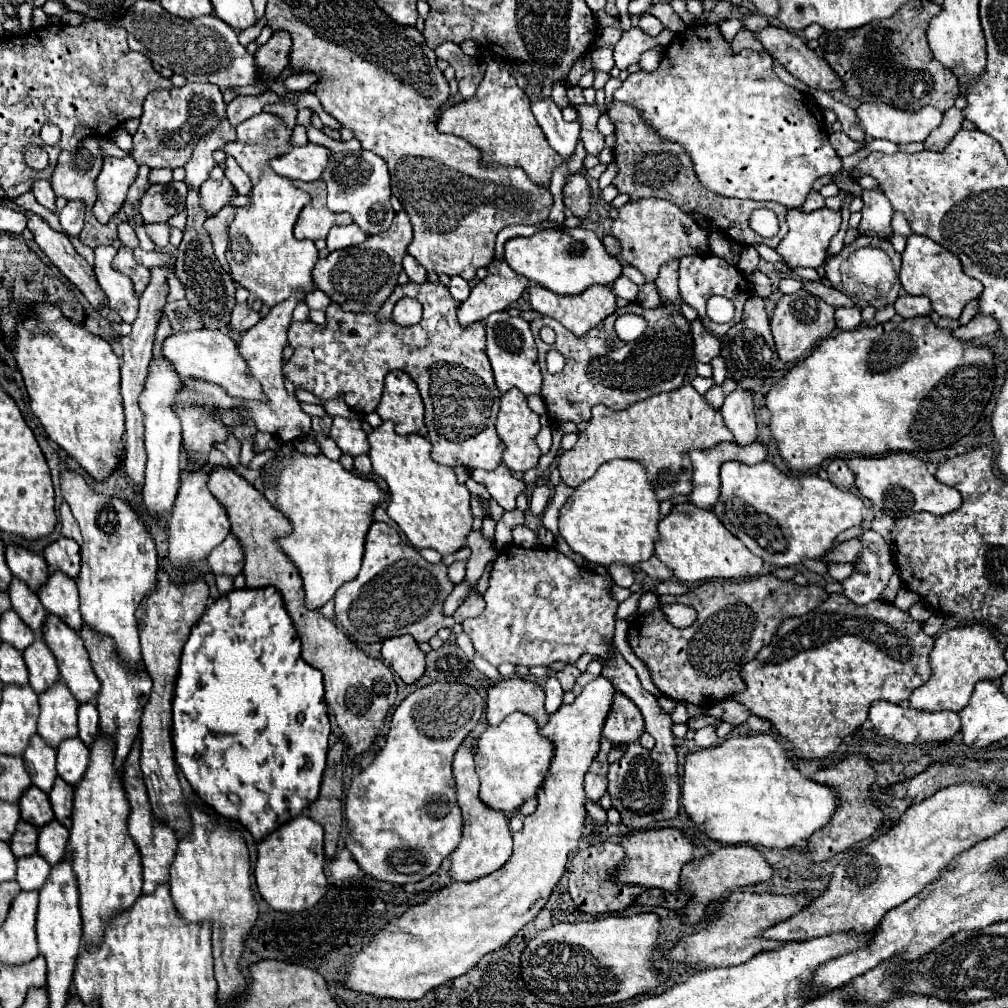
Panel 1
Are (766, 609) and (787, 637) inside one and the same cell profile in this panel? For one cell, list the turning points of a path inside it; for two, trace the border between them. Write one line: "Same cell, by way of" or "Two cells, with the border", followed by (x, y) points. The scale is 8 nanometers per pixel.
Two cells, with the border (762, 650), (764, 646), (771, 644), (771, 641), (775, 639), (776, 632), (779, 631), (779, 627), (787, 619), (804, 616), (804, 614)

